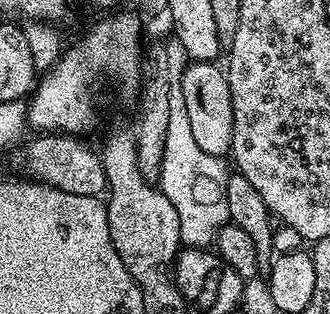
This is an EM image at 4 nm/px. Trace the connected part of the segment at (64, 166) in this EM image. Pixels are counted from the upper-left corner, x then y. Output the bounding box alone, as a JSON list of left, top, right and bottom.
[22,133,107,199]

